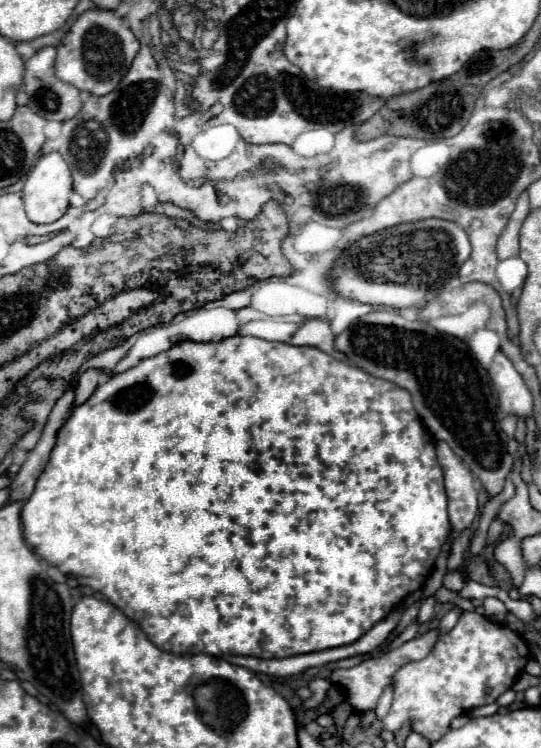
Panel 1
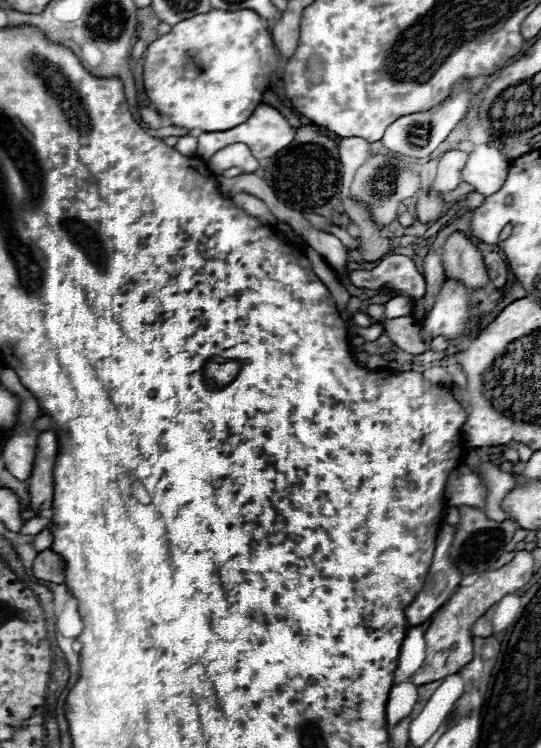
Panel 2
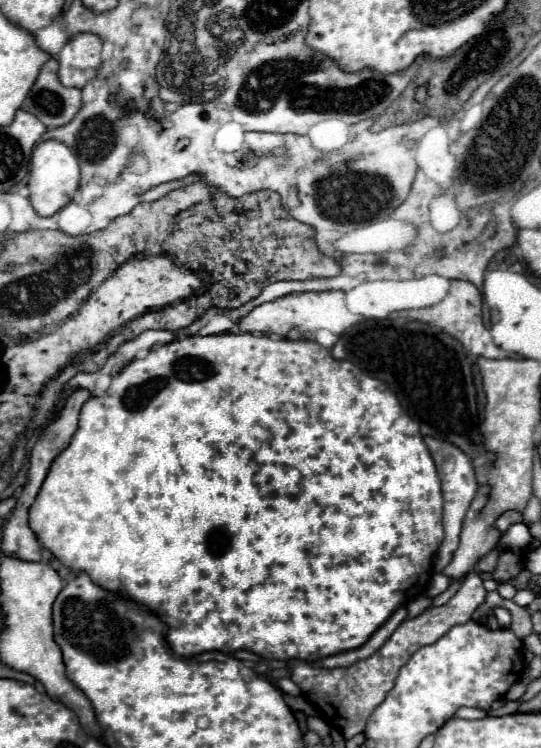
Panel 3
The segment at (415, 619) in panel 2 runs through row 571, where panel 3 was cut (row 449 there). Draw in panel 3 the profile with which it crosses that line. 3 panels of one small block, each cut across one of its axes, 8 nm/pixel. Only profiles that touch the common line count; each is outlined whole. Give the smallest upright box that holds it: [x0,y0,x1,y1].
[424,438,478,572]

